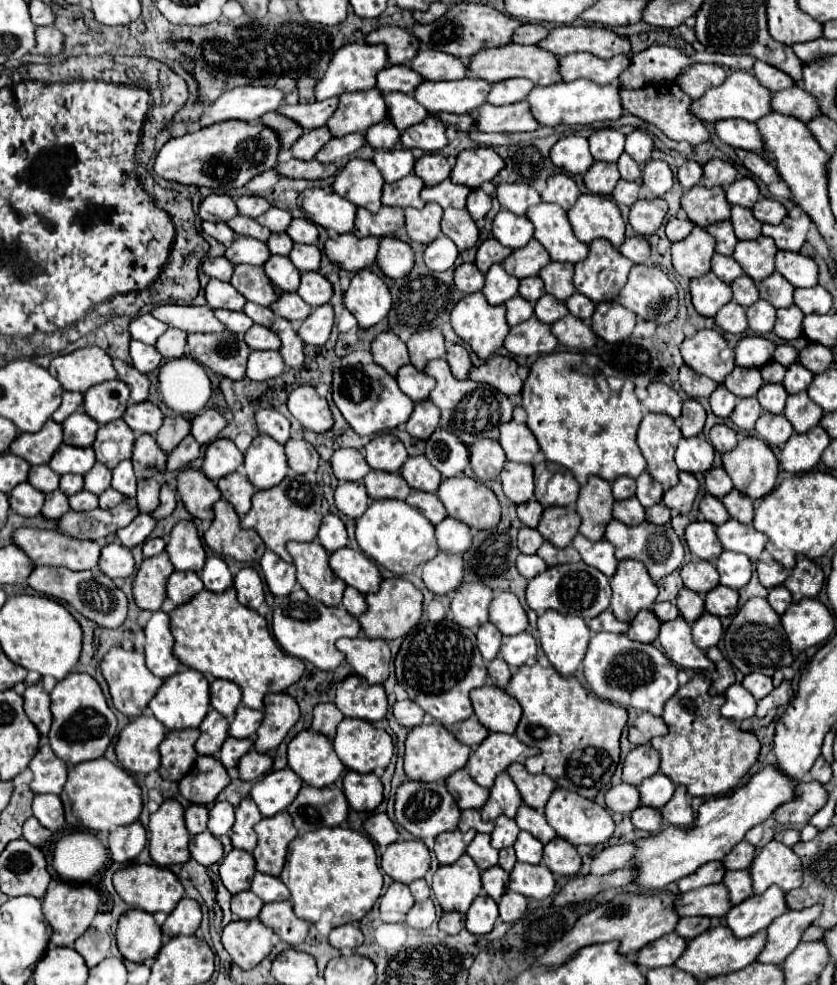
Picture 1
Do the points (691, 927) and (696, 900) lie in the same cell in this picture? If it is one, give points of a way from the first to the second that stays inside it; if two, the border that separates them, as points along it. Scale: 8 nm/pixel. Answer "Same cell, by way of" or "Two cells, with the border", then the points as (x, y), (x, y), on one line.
Two cells, with the border (679, 918), (703, 916), (712, 919)

